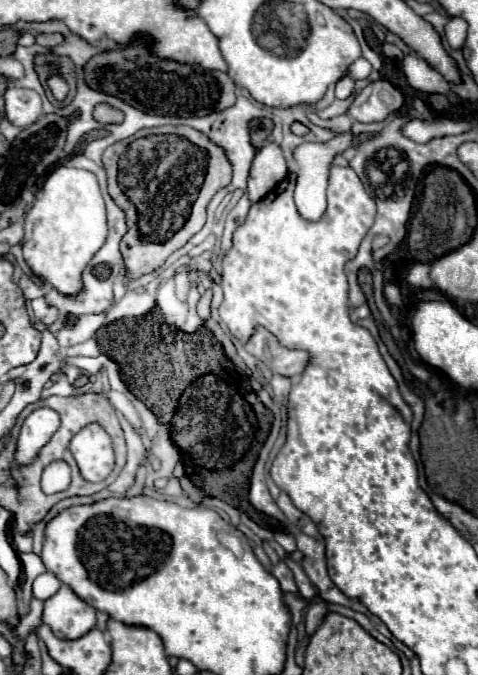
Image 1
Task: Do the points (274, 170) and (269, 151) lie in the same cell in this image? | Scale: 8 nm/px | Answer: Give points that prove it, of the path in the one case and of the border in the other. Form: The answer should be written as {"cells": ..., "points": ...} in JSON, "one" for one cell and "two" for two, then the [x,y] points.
{"cells":"one","points":[[269,161]]}

